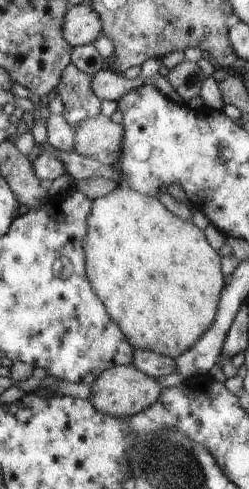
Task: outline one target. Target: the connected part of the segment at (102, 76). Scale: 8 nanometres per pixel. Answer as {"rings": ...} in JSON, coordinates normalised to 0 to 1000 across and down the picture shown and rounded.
{"rings":[[[422,137],[386,151],[365,153],[365,174],[378,192],[410,204],[474,204],[502,196],[510,188],[546,184],[582,172],[578,162],[554,155],[514,162],[482,155],[466,145]]]}

